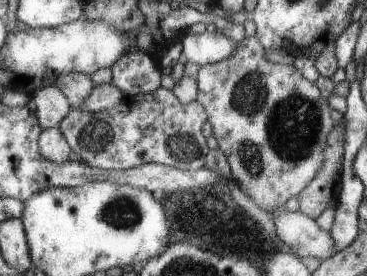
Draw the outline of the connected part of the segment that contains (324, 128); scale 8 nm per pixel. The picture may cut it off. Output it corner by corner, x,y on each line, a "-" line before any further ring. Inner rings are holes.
258,36
244,37
237,44
236,50
234,50
234,54
232,54
230,58
222,60
222,62
215,62
201,66
198,75
196,76
198,88
197,101
201,102
202,106
209,112
209,122
212,125
213,136
218,142
218,148
222,150
230,165
230,170
232,172
231,180
234,180
234,182
238,184
240,190
242,190
246,196
248,196
260,209
266,211
268,216
272,218
276,226
276,234
278,235
278,238
290,248
294,255
301,259
318,258
318,260
326,260
326,258
330,258
337,253
336,248
334,248
334,240
332,240
332,236
330,236
326,230
322,230
322,228
316,224
314,219
311,219
300,211
286,212
284,206
290,198
298,196
298,194
302,192
314,178
316,178
316,174
320,172
320,168
322,168
322,164
324,164
324,146
326,146
328,134
330,134
332,128
334,128
334,122
330,115
332,110
330,110
331,107
328,104
328,100
322,98
322,94
320,94
320,90
318,90
318,86
316,86
314,82
308,82
308,80
294,68
294,65
289,66
286,64
274,64
274,62
269,62
266,60
266,56
264,56
264,49
265,48
262,46

